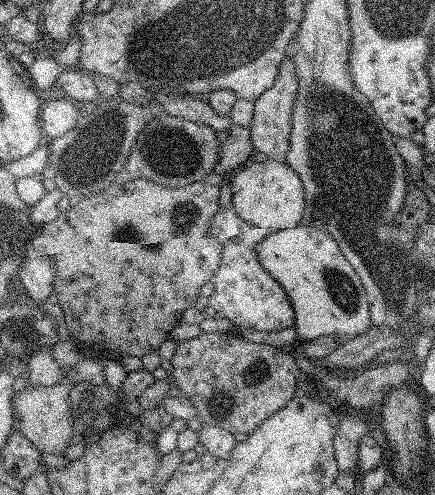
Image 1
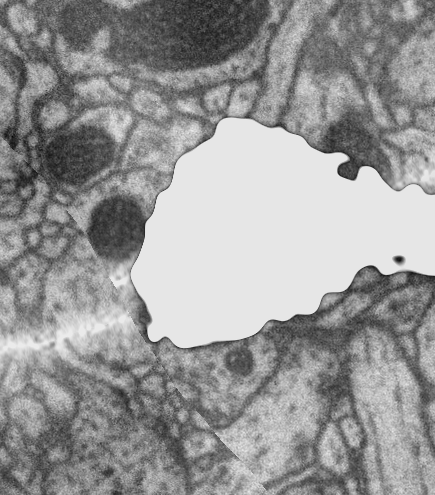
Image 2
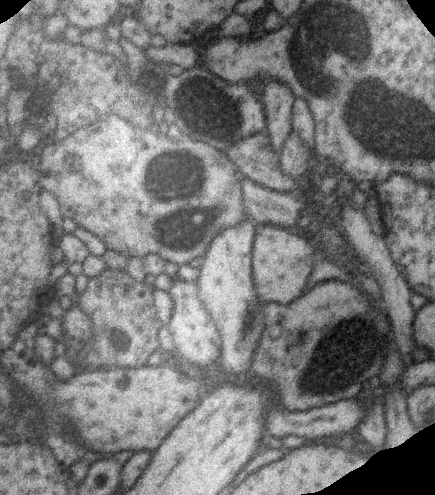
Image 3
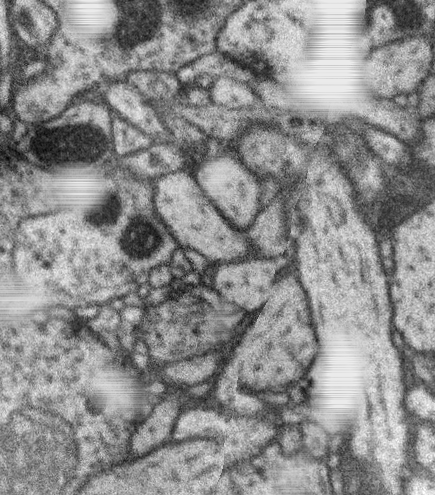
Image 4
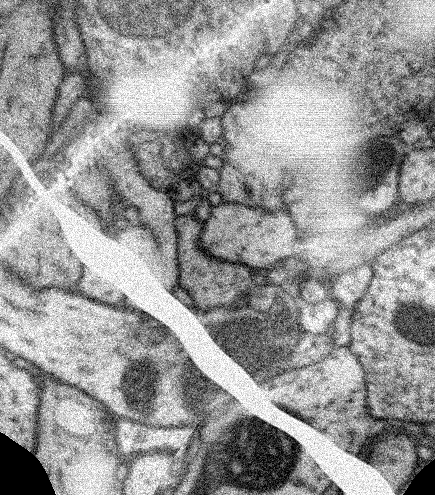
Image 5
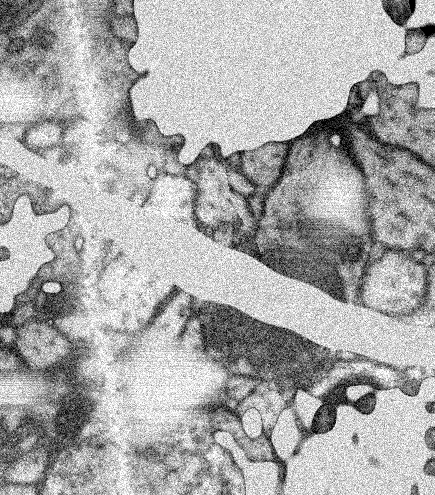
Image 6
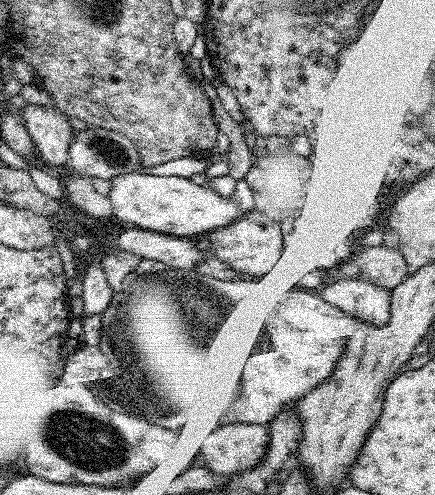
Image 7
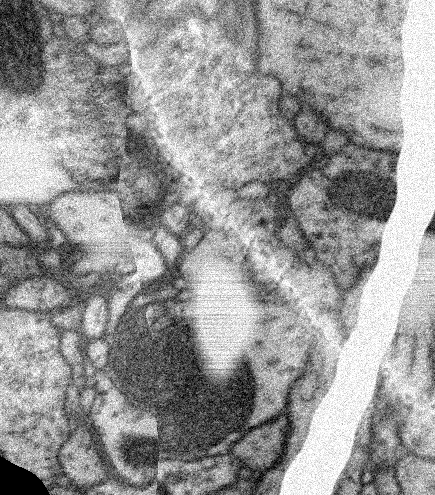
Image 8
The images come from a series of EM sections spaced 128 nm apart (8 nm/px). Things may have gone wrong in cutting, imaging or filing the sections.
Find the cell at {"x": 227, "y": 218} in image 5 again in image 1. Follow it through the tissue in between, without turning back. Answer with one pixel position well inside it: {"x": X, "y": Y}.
{"x": 330, "y": 299}

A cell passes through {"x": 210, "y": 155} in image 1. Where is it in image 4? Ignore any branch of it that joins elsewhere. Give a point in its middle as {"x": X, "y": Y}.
{"x": 127, "y": 140}

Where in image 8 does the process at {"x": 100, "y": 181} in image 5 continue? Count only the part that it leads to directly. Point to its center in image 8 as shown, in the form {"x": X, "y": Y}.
{"x": 314, "y": 287}

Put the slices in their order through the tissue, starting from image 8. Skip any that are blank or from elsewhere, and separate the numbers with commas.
8, 7, 6, 5, 4, 3, 2, 1

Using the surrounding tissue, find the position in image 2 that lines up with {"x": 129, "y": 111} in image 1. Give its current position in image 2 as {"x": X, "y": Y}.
{"x": 122, "y": 98}

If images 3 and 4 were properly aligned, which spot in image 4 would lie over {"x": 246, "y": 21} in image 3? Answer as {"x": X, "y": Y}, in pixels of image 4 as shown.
{"x": 24, "y": 55}

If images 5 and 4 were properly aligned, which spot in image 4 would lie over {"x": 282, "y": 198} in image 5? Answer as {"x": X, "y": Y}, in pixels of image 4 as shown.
{"x": 115, "y": 208}

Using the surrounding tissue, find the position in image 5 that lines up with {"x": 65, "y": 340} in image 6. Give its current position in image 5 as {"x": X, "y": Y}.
{"x": 398, "y": 182}

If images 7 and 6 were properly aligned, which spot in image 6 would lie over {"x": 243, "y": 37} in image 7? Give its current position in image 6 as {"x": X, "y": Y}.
{"x": 29, "y": 73}

